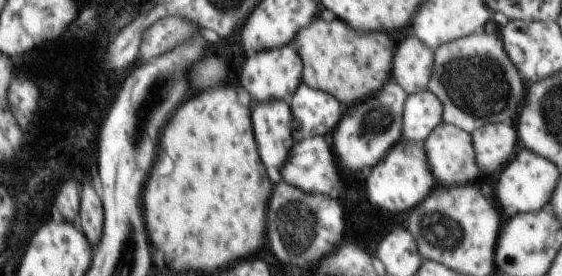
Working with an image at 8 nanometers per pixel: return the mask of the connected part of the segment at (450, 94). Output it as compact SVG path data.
M484 31L482 34L473 33L453 40L434 51L434 66L428 90L441 100L443 104L443 123L455 124L455 126L472 133L486 124L501 123L505 118L517 114L517 108L523 98L523 88L527 83L519 70L509 60L500 36L489 34Z

